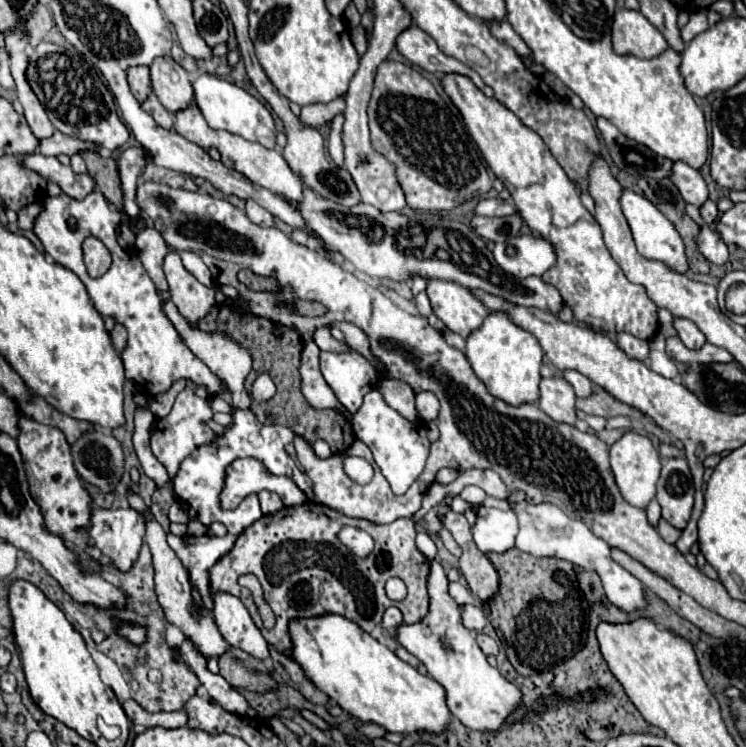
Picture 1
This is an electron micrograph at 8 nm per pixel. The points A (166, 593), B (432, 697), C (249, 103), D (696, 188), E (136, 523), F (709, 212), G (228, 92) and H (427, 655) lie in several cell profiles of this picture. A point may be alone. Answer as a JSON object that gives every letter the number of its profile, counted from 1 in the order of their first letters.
{"A":1,"B":2,"C":3,"D":4,"E":5,"F":6,"G":3,"H":7}

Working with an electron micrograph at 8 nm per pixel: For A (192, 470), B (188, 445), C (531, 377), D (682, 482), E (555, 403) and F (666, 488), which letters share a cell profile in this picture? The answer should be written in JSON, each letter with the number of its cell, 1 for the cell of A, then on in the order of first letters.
{"A":1,"B":2,"C":3,"D":4,"E":5,"F":4}

